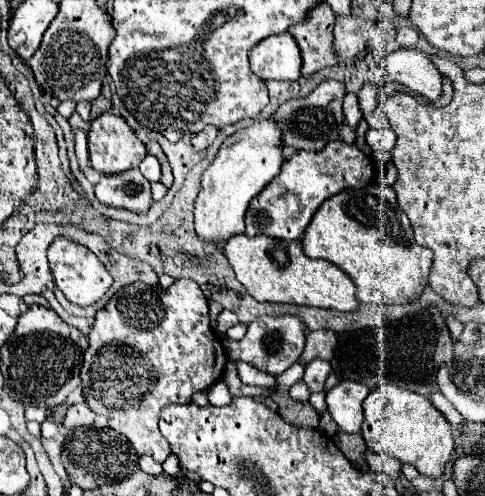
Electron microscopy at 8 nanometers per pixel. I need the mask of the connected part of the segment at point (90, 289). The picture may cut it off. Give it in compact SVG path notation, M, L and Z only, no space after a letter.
M59 236L57 240L51 242L51 246L49 246L49 264L51 264L51 272L55 276L57 288L67 296L69 302L73 302L77 306L95 304L99 298L105 296L105 292L113 284L113 278L107 272L107 268L103 266L103 262L91 250L83 248L81 244L73 242L65 236Z

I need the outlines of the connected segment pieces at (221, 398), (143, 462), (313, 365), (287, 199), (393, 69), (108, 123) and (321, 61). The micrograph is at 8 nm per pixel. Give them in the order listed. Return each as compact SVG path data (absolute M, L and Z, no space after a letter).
M223 380L215 382L215 384L209 388L207 398L209 398L209 404L213 404L213 406L227 406L227 404L233 400L231 394L229 394L229 386L227 386Z
M141 456L141 458L139 458L139 468L141 468L143 472L147 472L147 474L153 474L153 476L159 476L159 474L163 472L161 464L155 462L155 460L151 460L151 456Z
M311 360L305 366L303 380L305 380L305 384L307 384L307 388L311 392L321 392L323 386L325 386L325 380L329 376L329 372L331 372L329 362L325 362L325 360Z
M333 140L319 152L299 150L283 164L279 176L275 176L251 200L249 210L245 214L245 234L267 234L281 240L299 240L323 200L339 194L345 188L365 188L375 180L377 172L373 162L355 144Z
M401 48L391 52L383 66L391 82L407 86L411 92L417 92L431 102L437 102L443 94L443 74L435 68L427 52L413 48Z
M105 112L91 122L87 140L89 140L91 166L101 174L115 174L115 172L125 172L125 170L137 168L141 164L143 156L147 154L145 144L135 136L135 132L129 128L125 118L119 114L111 114L111 112Z
M319 4L319 8L315 8L315 12L311 14L313 16L311 20L307 20L307 24L289 28L289 34L295 38L301 50L303 76L311 76L313 72L337 62L333 54L333 10L329 8L329 4Z

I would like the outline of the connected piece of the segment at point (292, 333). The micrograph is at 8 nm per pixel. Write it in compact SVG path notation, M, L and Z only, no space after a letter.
M261 316L259 320L253 320L247 328L247 334L243 340L233 342L227 340L227 352L231 358L243 360L263 372L269 374L283 374L289 366L293 366L303 348L305 348L305 336L307 336L307 324L299 316Z

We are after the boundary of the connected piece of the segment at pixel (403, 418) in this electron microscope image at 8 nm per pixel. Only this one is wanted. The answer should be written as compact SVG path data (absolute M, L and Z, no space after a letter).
M379 384L363 402L365 422L361 434L369 448L413 464L429 478L441 478L455 450L453 430L445 416L421 394L391 384Z

